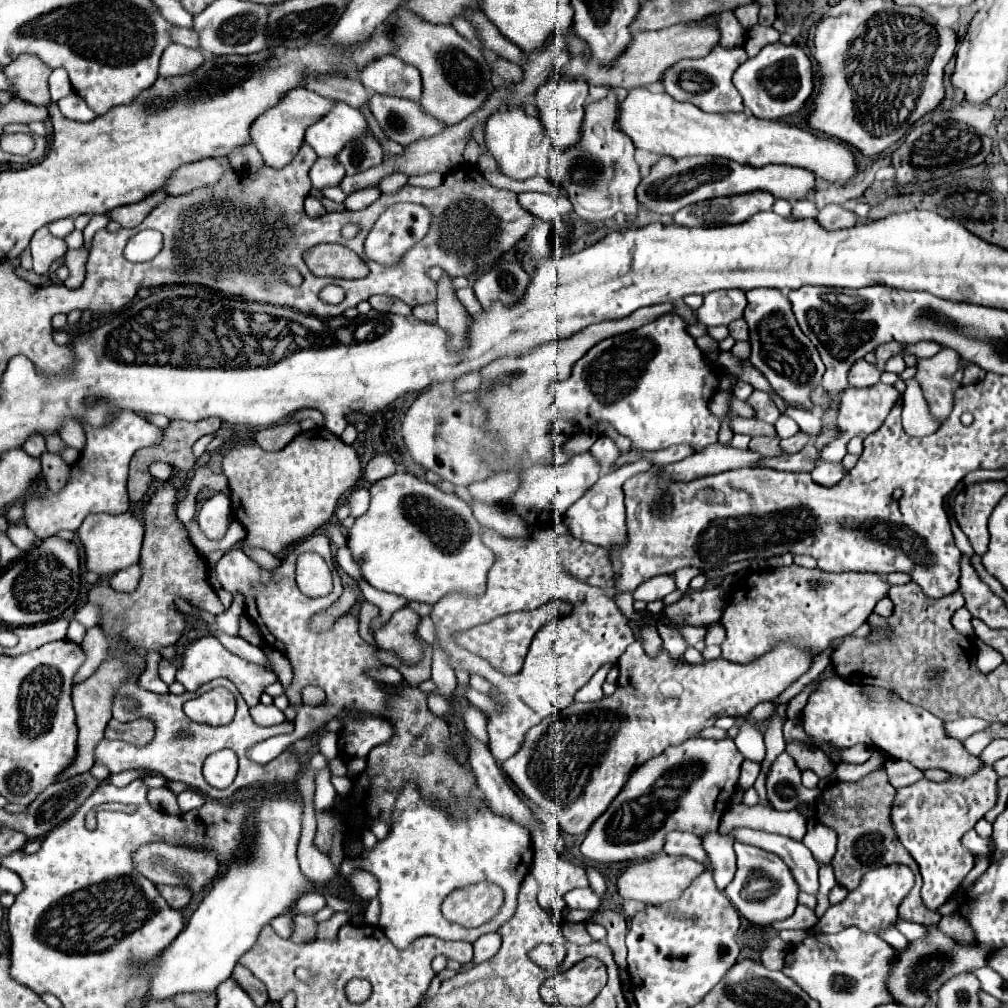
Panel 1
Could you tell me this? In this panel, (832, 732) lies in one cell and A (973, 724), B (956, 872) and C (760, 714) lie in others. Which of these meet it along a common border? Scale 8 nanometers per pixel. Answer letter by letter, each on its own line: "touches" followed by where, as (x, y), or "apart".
A: touches (949, 734)
B: touches (966, 775)
C: apart

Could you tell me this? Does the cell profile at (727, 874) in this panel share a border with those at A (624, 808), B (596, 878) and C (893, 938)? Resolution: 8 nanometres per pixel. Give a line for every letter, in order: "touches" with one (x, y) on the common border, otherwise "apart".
A: touches (708, 832)
B: apart
C: apart

